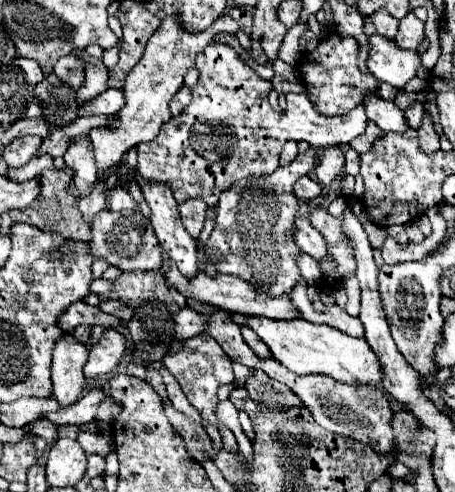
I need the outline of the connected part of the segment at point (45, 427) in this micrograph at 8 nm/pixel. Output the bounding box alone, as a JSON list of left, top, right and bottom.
[23,419,57,445]

